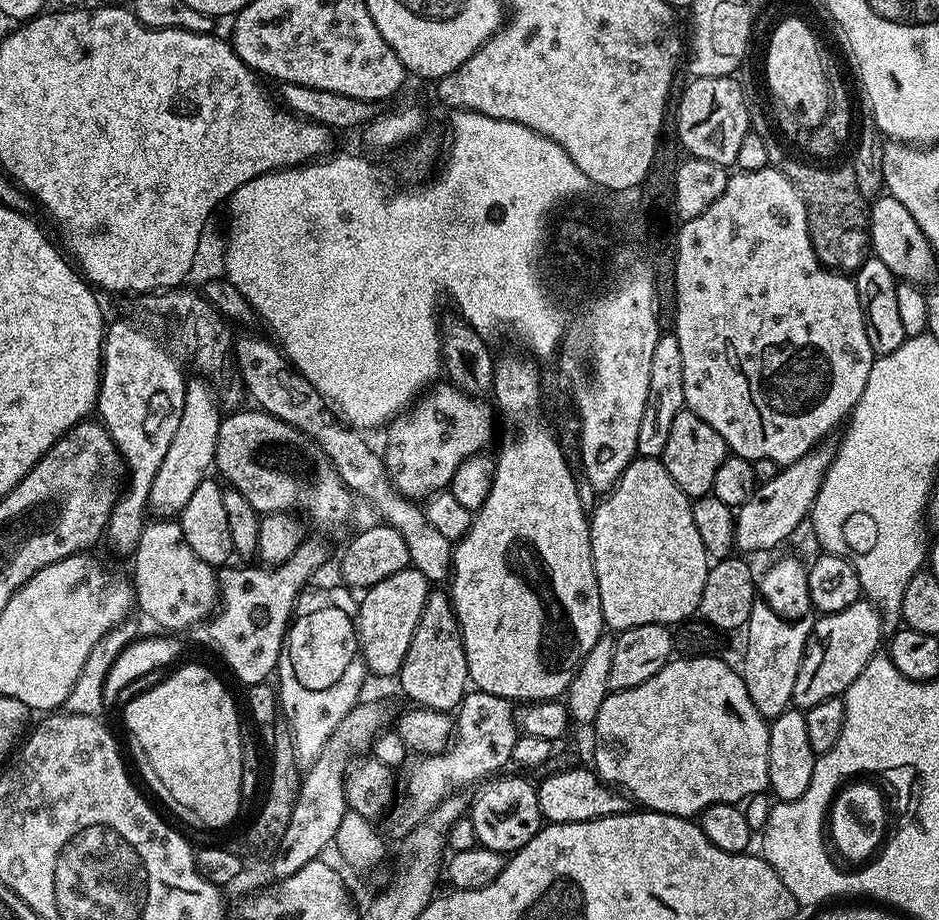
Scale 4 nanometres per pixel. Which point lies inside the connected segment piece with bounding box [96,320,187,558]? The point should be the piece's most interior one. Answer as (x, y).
(142, 388)

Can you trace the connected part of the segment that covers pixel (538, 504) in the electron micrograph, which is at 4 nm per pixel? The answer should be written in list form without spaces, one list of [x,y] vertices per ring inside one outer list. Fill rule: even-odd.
[[[500,356],[496,361],[494,382],[491,395],[494,399],[498,416],[504,419],[508,433],[500,444],[500,453],[495,453],[496,469],[494,470],[494,486],[490,486],[490,495],[486,502],[472,517],[470,530],[458,541],[452,549],[450,565],[450,599],[456,621],[462,634],[462,646],[466,650],[466,666],[468,679],[479,691],[494,694],[498,698],[506,698],[513,702],[535,702],[537,700],[555,700],[567,693],[570,682],[586,654],[590,654],[590,646],[598,642],[605,631],[606,625],[602,618],[602,602],[598,598],[598,578],[594,574],[594,558],[592,557],[592,539],[590,538],[590,516],[584,512],[584,504],[580,501],[580,488],[572,477],[572,468],[556,441],[550,425],[544,421],[540,413],[540,372],[536,369],[537,361],[524,356]]]

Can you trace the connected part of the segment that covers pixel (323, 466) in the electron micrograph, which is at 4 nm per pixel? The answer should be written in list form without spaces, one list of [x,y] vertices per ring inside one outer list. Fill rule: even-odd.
[[[263,410],[251,411],[236,412],[233,416],[225,415],[221,419],[215,471],[220,471],[228,479],[227,483],[239,490],[242,498],[246,498],[246,502],[250,502],[250,506],[254,506],[258,513],[287,512],[293,507],[291,504],[301,504],[316,524],[346,523],[352,516],[354,494],[344,485],[328,455],[300,428],[290,426]]]

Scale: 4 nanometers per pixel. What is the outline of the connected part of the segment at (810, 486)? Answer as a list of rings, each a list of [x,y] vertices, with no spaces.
[[[821,443],[812,448],[798,462],[785,464],[770,482],[759,485],[745,504],[735,509],[735,547],[744,552],[768,552],[776,548],[800,523],[809,519],[812,503],[824,481],[824,475],[834,455],[833,445]]]

